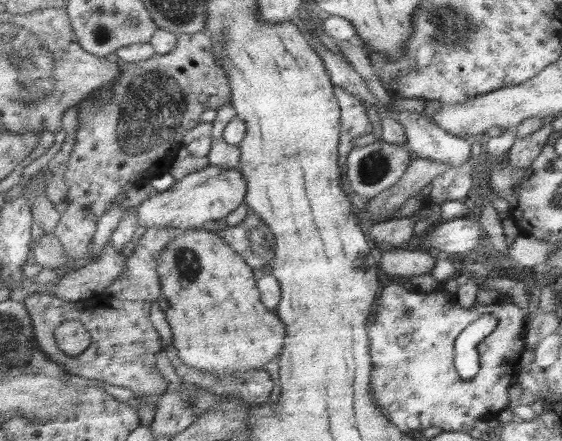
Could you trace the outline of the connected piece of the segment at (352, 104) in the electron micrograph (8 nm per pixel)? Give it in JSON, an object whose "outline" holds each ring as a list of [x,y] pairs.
{"outline":[[[335,85],[335,94],[341,107],[340,166],[346,168],[358,136],[372,134],[374,127],[368,119],[363,103],[348,90]]]}

